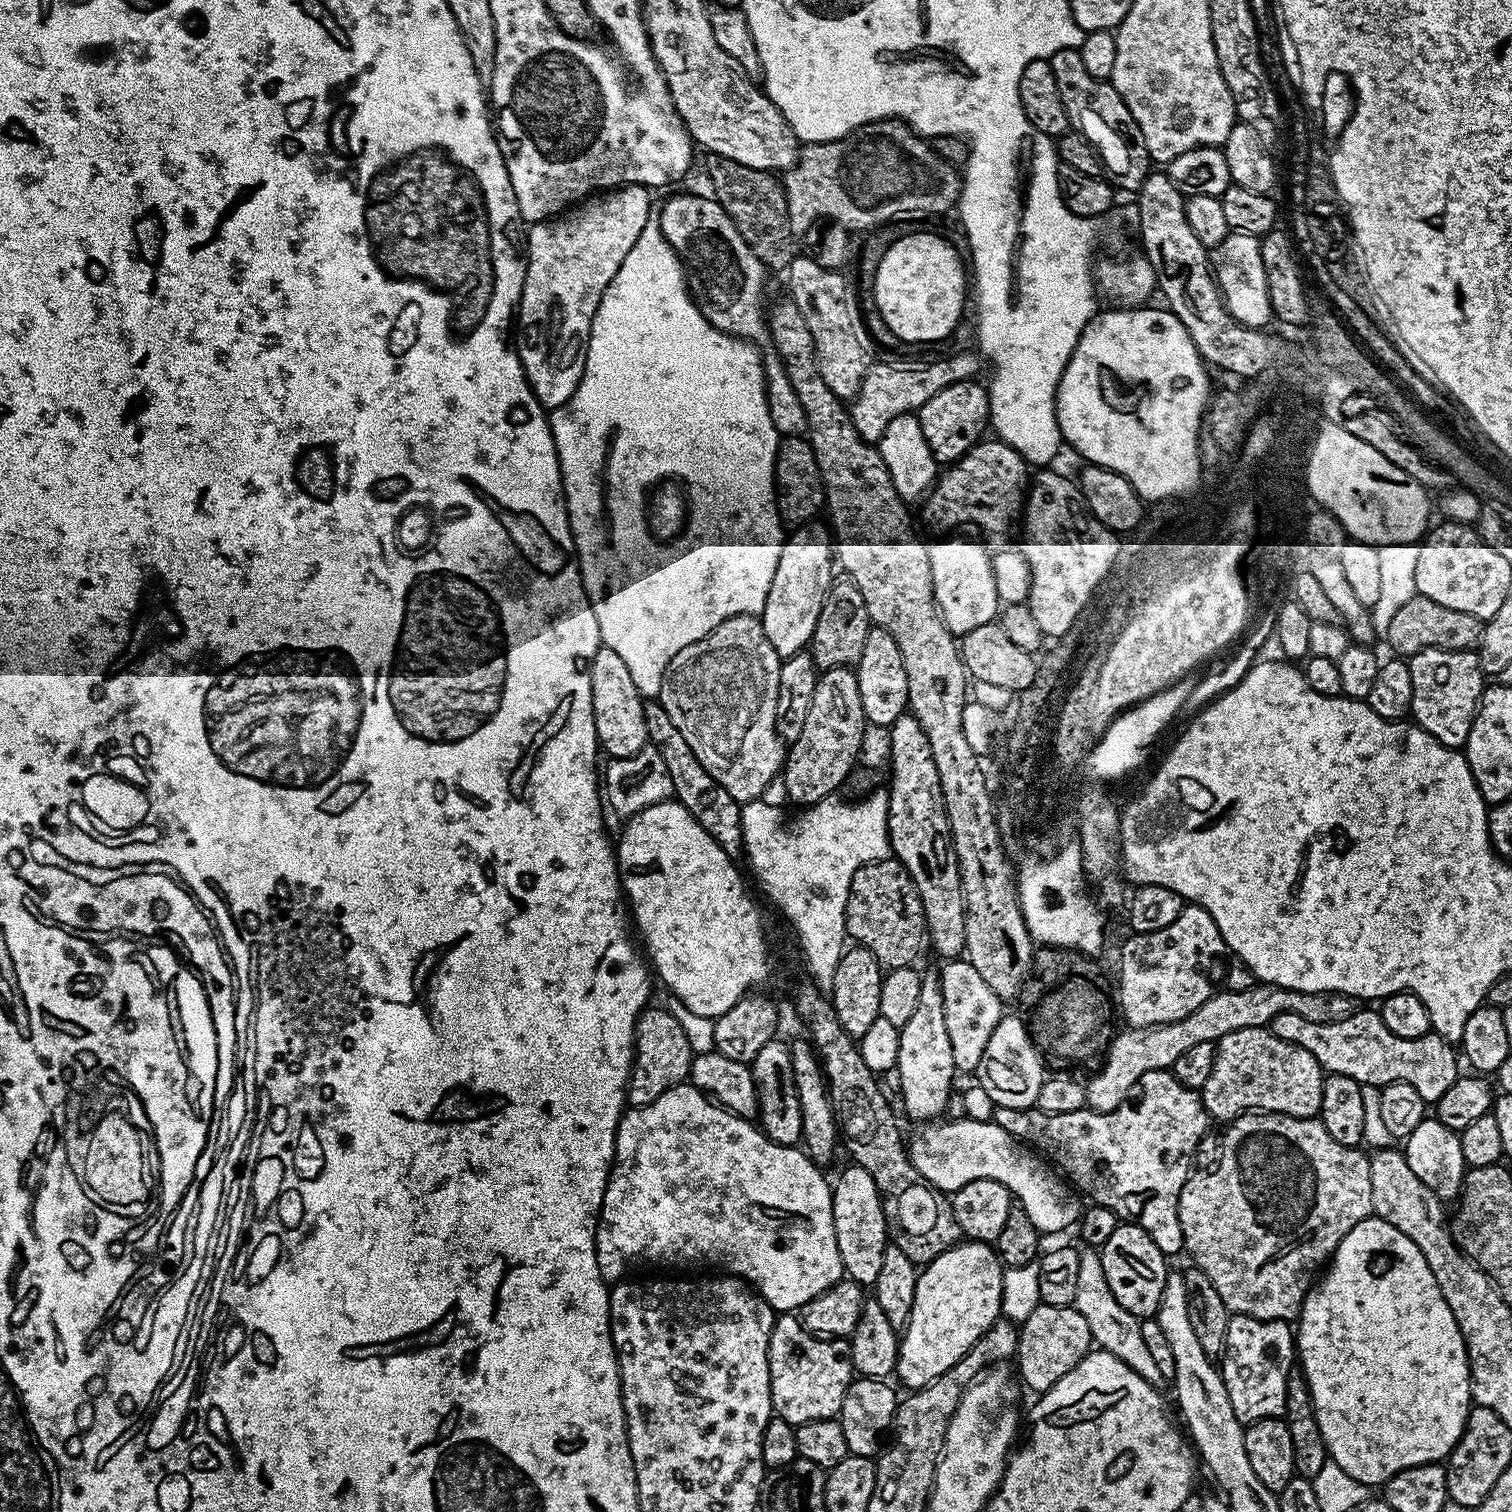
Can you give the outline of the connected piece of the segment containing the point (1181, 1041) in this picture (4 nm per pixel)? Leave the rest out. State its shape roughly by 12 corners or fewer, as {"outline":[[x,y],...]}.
{"outline":[[1259,982],[1217,991],[1194,1014],[1113,1035],[1087,1107],[1114,1110],[1142,1074],[1182,1050],[1278,1014],[1329,1024],[1357,1001]]}

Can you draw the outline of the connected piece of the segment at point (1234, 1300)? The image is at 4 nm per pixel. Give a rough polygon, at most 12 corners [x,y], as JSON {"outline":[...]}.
{"outline":[[1248,1110],[1180,1191],[1229,1313],[1295,1321],[1373,1215],[1369,1153]]}

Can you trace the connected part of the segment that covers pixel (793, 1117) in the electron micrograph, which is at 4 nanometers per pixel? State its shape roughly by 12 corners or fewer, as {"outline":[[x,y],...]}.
{"outline":[[777,1038],[750,1067],[759,1127],[790,1148],[802,1140],[792,1050]]}

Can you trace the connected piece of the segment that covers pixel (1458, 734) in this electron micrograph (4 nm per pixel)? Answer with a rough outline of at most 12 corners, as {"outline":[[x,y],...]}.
{"outline":[[1479,651],[1411,656],[1411,719],[1468,742],[1486,674]]}

